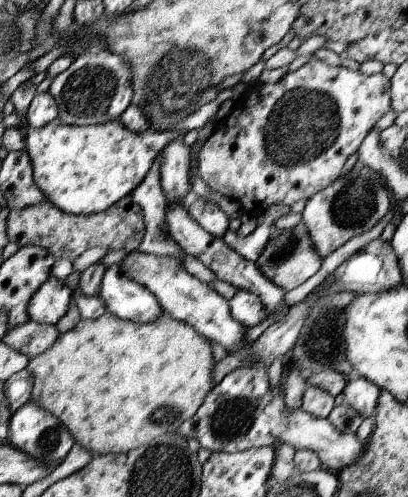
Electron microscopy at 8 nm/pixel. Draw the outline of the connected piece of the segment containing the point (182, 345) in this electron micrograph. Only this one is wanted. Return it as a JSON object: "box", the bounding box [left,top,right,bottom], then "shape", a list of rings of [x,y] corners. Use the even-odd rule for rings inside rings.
{"box":[26,312,215,455],"shape":[[[106,312],[96,320],[81,318],[72,330],[60,334],[46,352],[32,356],[26,369],[32,373],[30,402],[56,414],[80,446],[84,444],[88,450],[104,455],[108,452],[119,455],[163,434],[178,432],[183,422],[199,411],[208,392],[215,387],[214,367],[214,354],[207,337],[169,313],[163,312],[160,320],[152,324],[140,324]],[[82,420],[88,424],[86,432]]]}

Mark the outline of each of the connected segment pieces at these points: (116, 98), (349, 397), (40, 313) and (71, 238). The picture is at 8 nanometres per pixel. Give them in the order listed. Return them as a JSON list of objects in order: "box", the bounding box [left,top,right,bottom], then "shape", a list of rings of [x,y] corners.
[{"box":[48,49,135,126],"shape":[[[102,49],[98,54],[88,51],[78,55],[66,70],[53,78],[48,92],[59,108],[58,124],[92,126],[118,119],[131,106],[135,89],[132,71],[124,56]]]},{"box":[342,376,381,418],"shape":[[[355,376],[342,390],[343,402],[350,405],[362,418],[374,416],[381,390],[367,378]]]},{"box":[28,275,73,325],"shape":[[[50,275],[28,302],[28,318],[42,324],[56,325],[68,312],[73,299],[73,291],[65,281]]]},{"box":[8,195,147,260],"shape":[[[132,195],[120,198],[107,211],[95,215],[73,215],[64,212],[51,201],[44,200],[36,206],[28,206],[22,210],[12,210],[8,216],[8,229],[12,242],[20,247],[34,245],[48,249],[56,258],[76,260],[88,248],[96,246],[107,250],[138,251],[144,235],[147,234],[146,222],[143,218],[143,208],[132,200]]]}]

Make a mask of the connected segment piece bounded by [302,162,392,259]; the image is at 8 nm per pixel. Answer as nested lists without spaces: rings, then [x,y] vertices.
[[[357,162],[352,170],[338,176],[330,186],[306,201],[302,218],[314,250],[320,258],[325,259],[351,238],[368,232],[378,220],[388,214],[390,206],[390,192],[386,188],[384,177]]]

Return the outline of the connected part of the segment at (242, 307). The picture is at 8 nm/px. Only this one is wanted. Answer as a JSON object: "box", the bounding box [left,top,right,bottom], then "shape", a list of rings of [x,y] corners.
{"box":[230,289,269,329],"shape":[[[238,289],[236,296],[231,298],[230,305],[231,315],[247,329],[257,326],[269,315],[266,307],[262,304],[262,299],[258,298],[256,294],[250,294],[248,290]]]}

